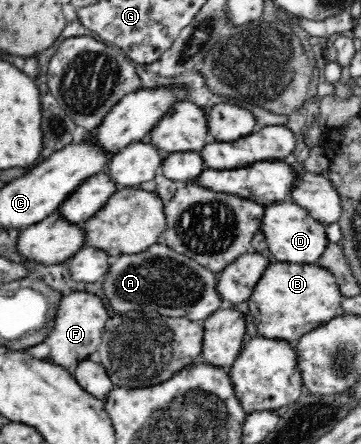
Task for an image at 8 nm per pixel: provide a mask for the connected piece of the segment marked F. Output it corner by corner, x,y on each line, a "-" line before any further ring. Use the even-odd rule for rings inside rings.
86,292
64,294
64,299
61,298
56,307
54,324
42,341
49,347
48,355
44,359
64,367
72,374
78,362
95,356
109,319
110,316
106,314
106,309
96,294

